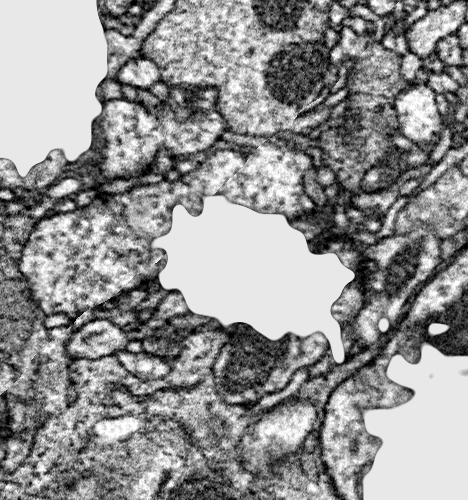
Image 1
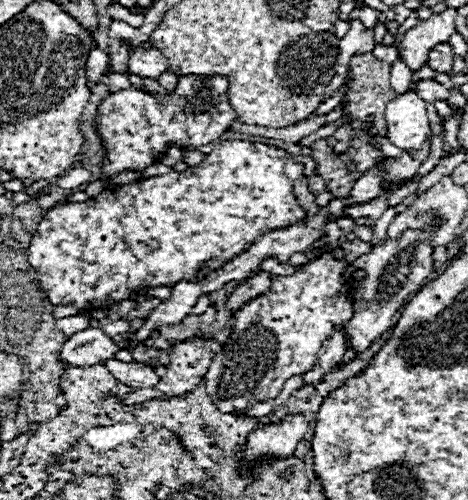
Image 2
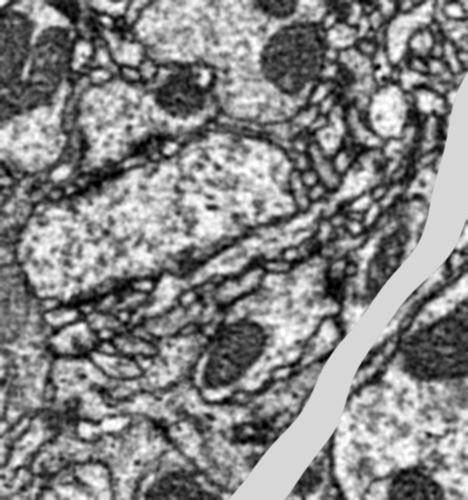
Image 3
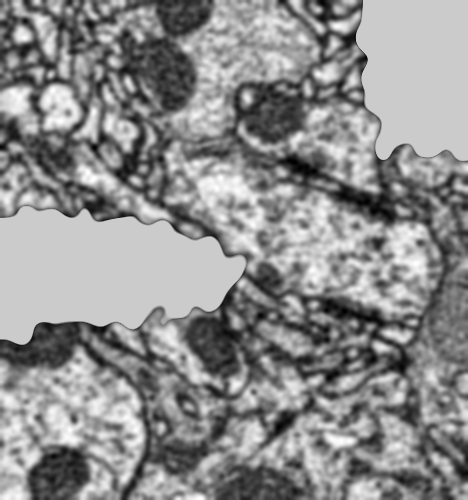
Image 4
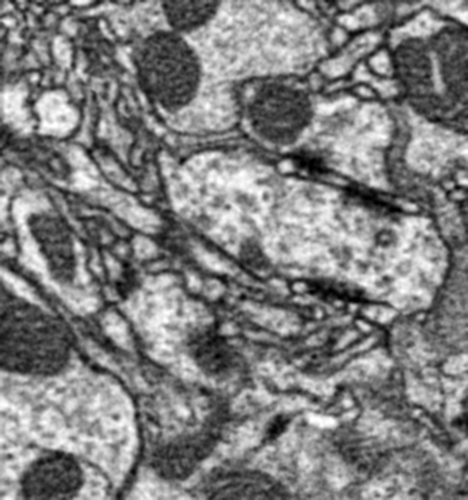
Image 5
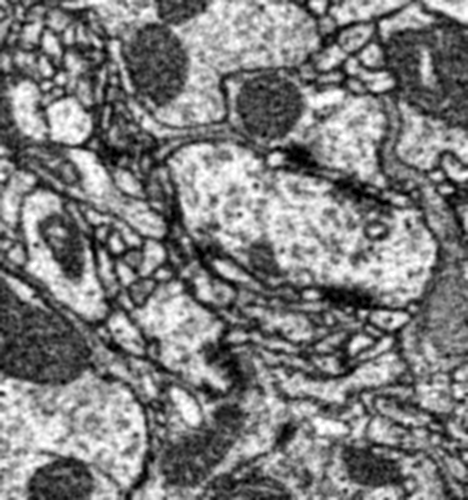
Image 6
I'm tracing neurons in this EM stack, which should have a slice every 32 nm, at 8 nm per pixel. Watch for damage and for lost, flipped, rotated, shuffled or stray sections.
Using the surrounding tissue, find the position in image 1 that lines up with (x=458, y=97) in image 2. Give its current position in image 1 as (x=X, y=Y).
(x=467, y=87)

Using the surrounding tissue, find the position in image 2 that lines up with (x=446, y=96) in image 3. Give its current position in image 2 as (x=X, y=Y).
(x=465, y=105)

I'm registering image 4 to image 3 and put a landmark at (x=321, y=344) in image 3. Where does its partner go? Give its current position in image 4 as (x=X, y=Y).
(x=129, y=338)

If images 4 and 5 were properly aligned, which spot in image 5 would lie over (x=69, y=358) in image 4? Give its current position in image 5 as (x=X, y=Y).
(x=63, y=363)

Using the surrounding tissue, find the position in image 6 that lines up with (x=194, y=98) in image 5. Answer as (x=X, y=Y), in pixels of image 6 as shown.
(x=183, y=91)

